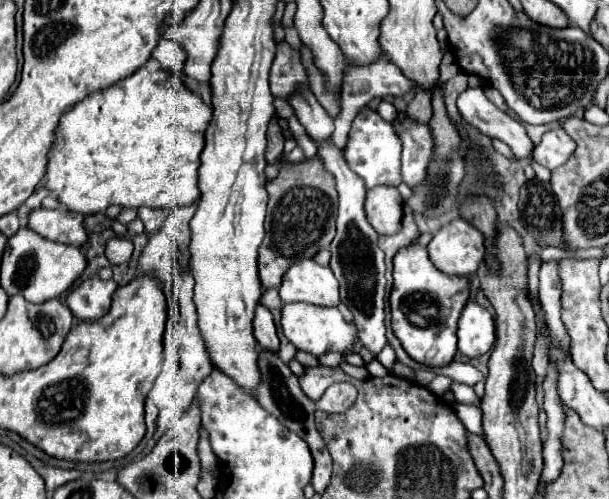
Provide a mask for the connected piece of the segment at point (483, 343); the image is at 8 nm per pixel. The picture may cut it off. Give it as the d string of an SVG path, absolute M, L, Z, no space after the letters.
M468 302L458 322L458 350L468 358L478 358L492 350L496 328L492 314L476 302Z

